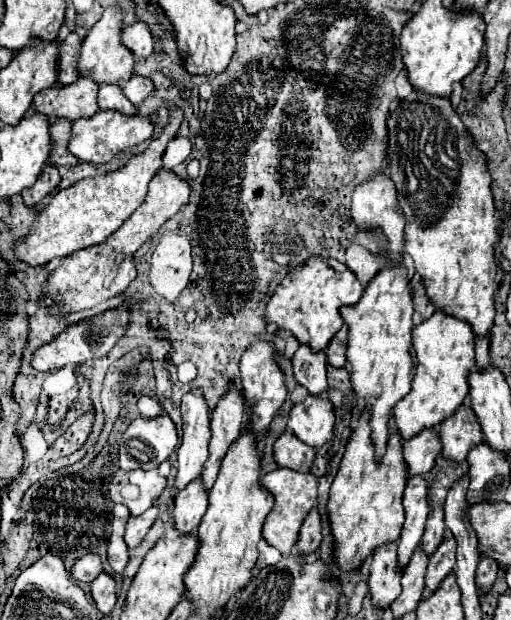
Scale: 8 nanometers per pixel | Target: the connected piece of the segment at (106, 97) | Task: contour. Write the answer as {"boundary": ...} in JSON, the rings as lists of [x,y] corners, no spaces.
{"boundary":[[[105,83],[99,85],[99,105],[101,109],[117,109],[127,115],[137,113],[135,105],[123,95],[123,89],[117,85],[105,85]]]}

